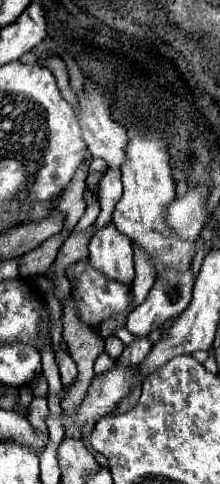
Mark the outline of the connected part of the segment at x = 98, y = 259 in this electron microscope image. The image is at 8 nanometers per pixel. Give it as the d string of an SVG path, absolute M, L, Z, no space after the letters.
M112 223L100 227L90 239L90 263L110 279L132 283L134 263L130 237L122 235Z

